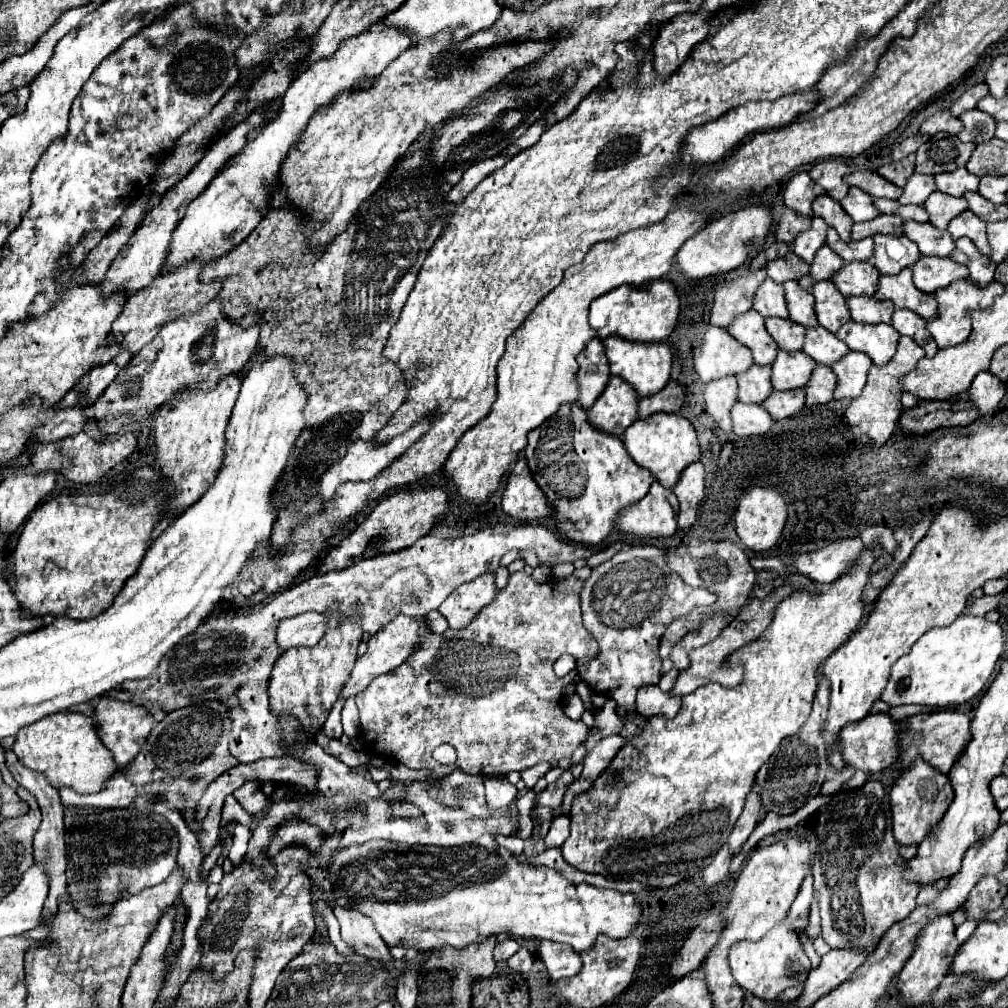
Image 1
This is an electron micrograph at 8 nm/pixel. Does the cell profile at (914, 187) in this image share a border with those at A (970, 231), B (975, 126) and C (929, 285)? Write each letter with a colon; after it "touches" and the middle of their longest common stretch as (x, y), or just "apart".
A: apart
B: apart
C: apart

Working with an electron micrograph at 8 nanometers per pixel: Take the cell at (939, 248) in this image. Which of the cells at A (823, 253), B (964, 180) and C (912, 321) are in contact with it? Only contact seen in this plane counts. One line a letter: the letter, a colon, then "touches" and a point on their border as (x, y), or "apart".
A: apart
B: apart
C: apart

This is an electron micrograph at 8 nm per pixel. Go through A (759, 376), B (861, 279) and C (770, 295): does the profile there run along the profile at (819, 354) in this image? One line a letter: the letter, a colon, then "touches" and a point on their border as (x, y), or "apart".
A: apart
B: apart
C: apart

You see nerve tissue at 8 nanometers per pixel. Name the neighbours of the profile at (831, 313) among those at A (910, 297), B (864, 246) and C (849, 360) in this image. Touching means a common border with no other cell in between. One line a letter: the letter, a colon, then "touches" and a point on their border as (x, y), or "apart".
A: apart
B: apart
C: apart

